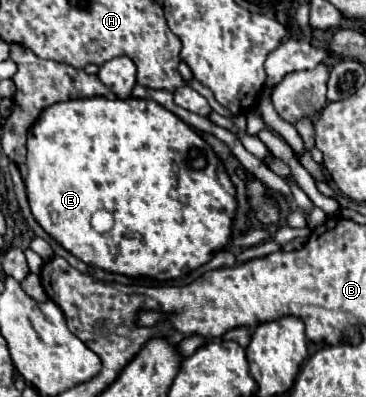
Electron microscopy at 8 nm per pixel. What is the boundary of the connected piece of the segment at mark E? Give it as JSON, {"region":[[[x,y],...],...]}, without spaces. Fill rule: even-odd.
{"region":[[[93,96],[93,98],[79,98],[79,100],[69,100],[69,102],[59,102],[59,104],[49,106],[49,110],[41,112],[39,120],[33,124],[33,128],[29,132],[29,140],[27,140],[27,168],[29,168],[29,174],[27,174],[25,186],[27,186],[27,198],[29,198],[29,206],[31,206],[33,216],[37,218],[41,228],[51,238],[55,238],[67,252],[71,252],[73,256],[77,256],[85,264],[103,268],[107,272],[125,274],[125,276],[131,276],[131,278],[135,278],[135,276],[149,276],[149,278],[155,278],[155,280],[177,280],[177,278],[185,276],[187,272],[207,264],[215,256],[215,252],[225,248],[225,244],[229,242],[231,228],[233,228],[233,216],[237,212],[237,200],[235,200],[235,186],[233,186],[225,166],[221,170],[221,160],[215,156],[213,148],[193,128],[189,128],[179,116],[175,116],[169,110],[165,110],[161,104],[157,104],[153,100],[137,100],[137,98],[107,100],[103,96]],[[199,154],[205,156],[207,166],[201,168],[201,170],[195,170],[193,168],[193,160]],[[103,208],[109,210],[113,214],[113,218],[115,218],[115,226],[113,226],[113,230],[109,234],[97,234],[91,228],[91,224],[89,224],[91,214],[97,212],[97,210],[103,210]],[[129,232],[141,234],[141,240],[139,238],[123,238]]]}

